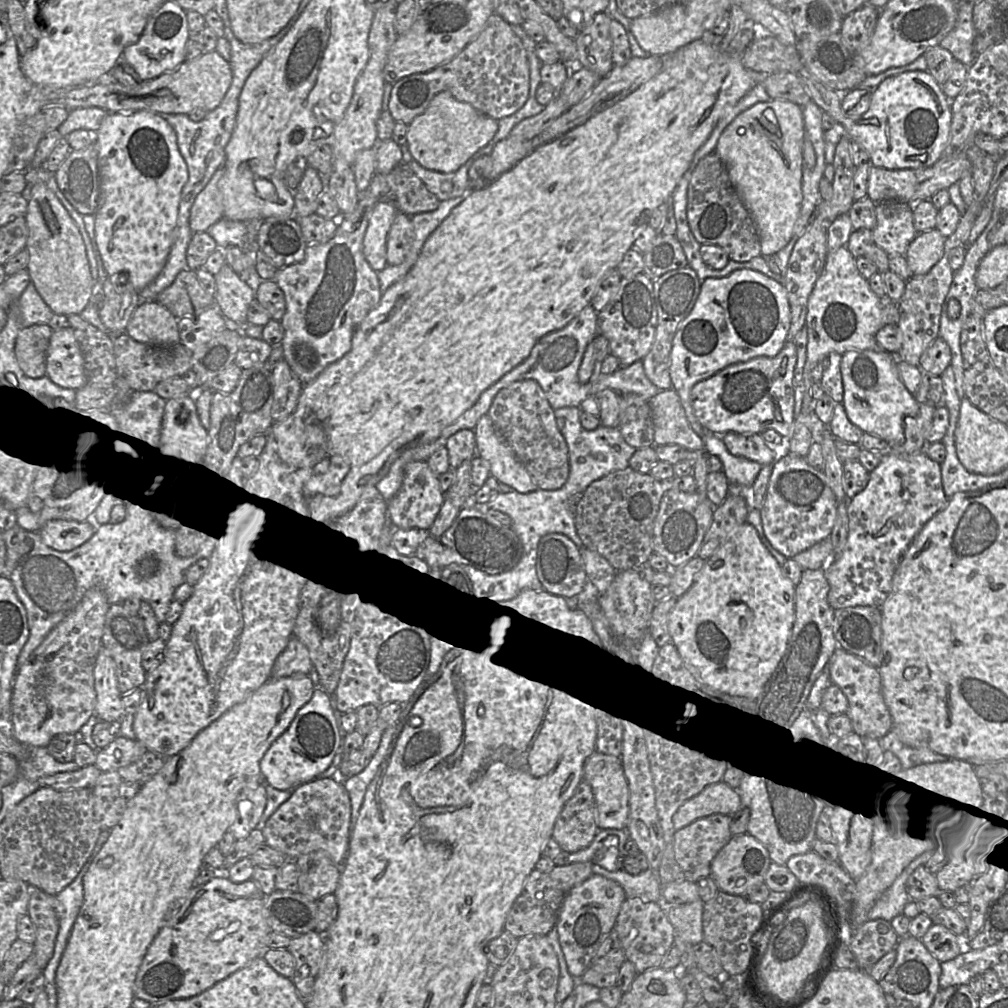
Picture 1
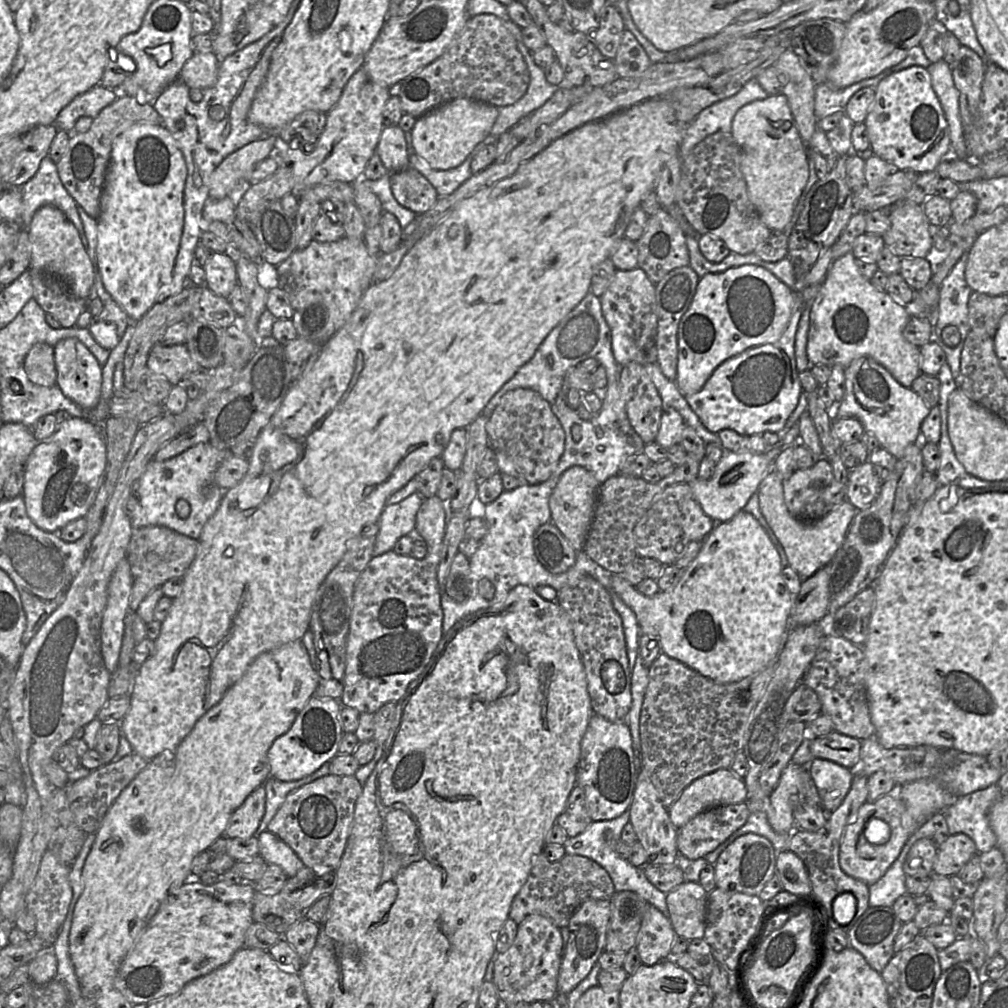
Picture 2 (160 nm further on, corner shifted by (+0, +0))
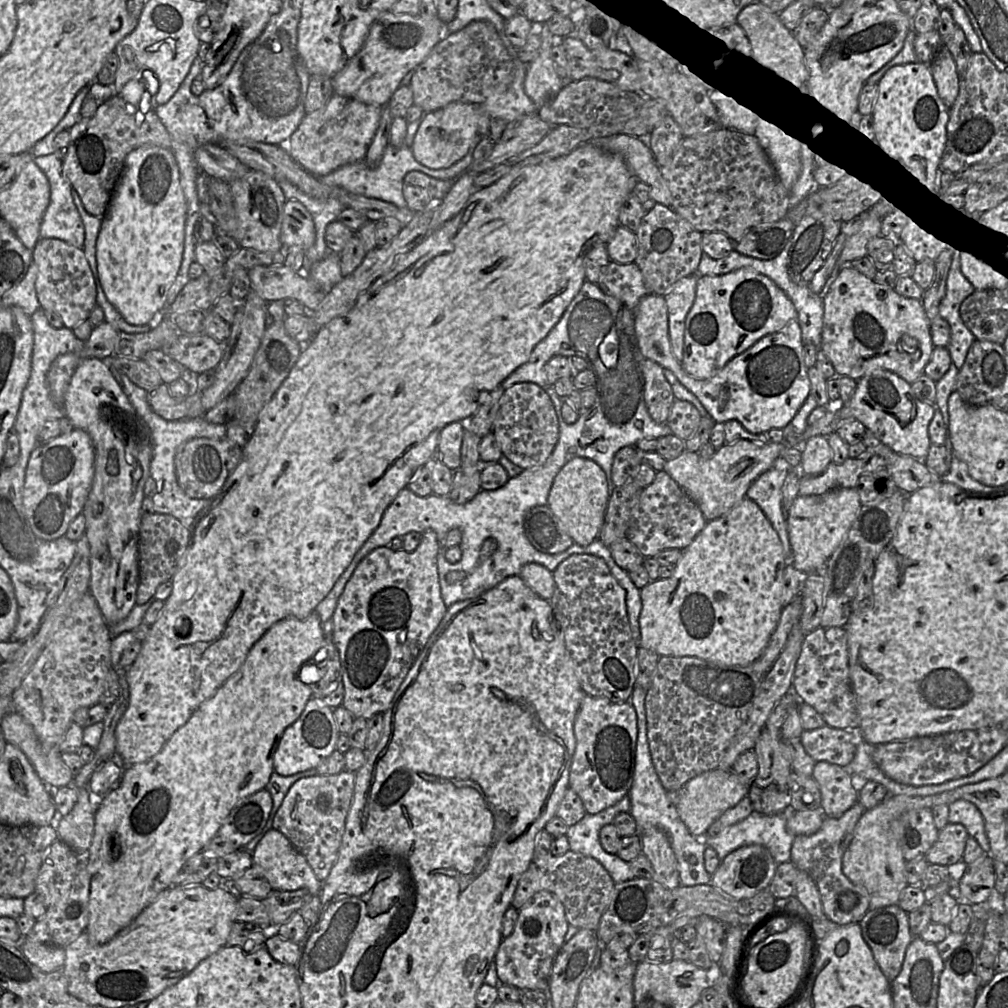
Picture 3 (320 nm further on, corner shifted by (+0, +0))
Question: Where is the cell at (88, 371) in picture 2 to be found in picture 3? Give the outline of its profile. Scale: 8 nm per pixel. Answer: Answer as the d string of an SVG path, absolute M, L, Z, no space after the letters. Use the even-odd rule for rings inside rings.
M85 358L77 366L64 395L64 410L74 428L89 434L95 449L94 478L82 513L86 520L85 535L90 545L90 592L106 623L111 626L125 619L136 605L141 505L153 455L151 430L138 415L109 368L97 358Z

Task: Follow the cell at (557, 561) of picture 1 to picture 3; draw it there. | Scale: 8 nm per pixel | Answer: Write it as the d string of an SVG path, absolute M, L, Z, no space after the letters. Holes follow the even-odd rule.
M548 504L535 506L527 511L524 530L530 543L542 553L559 554L574 543Z

